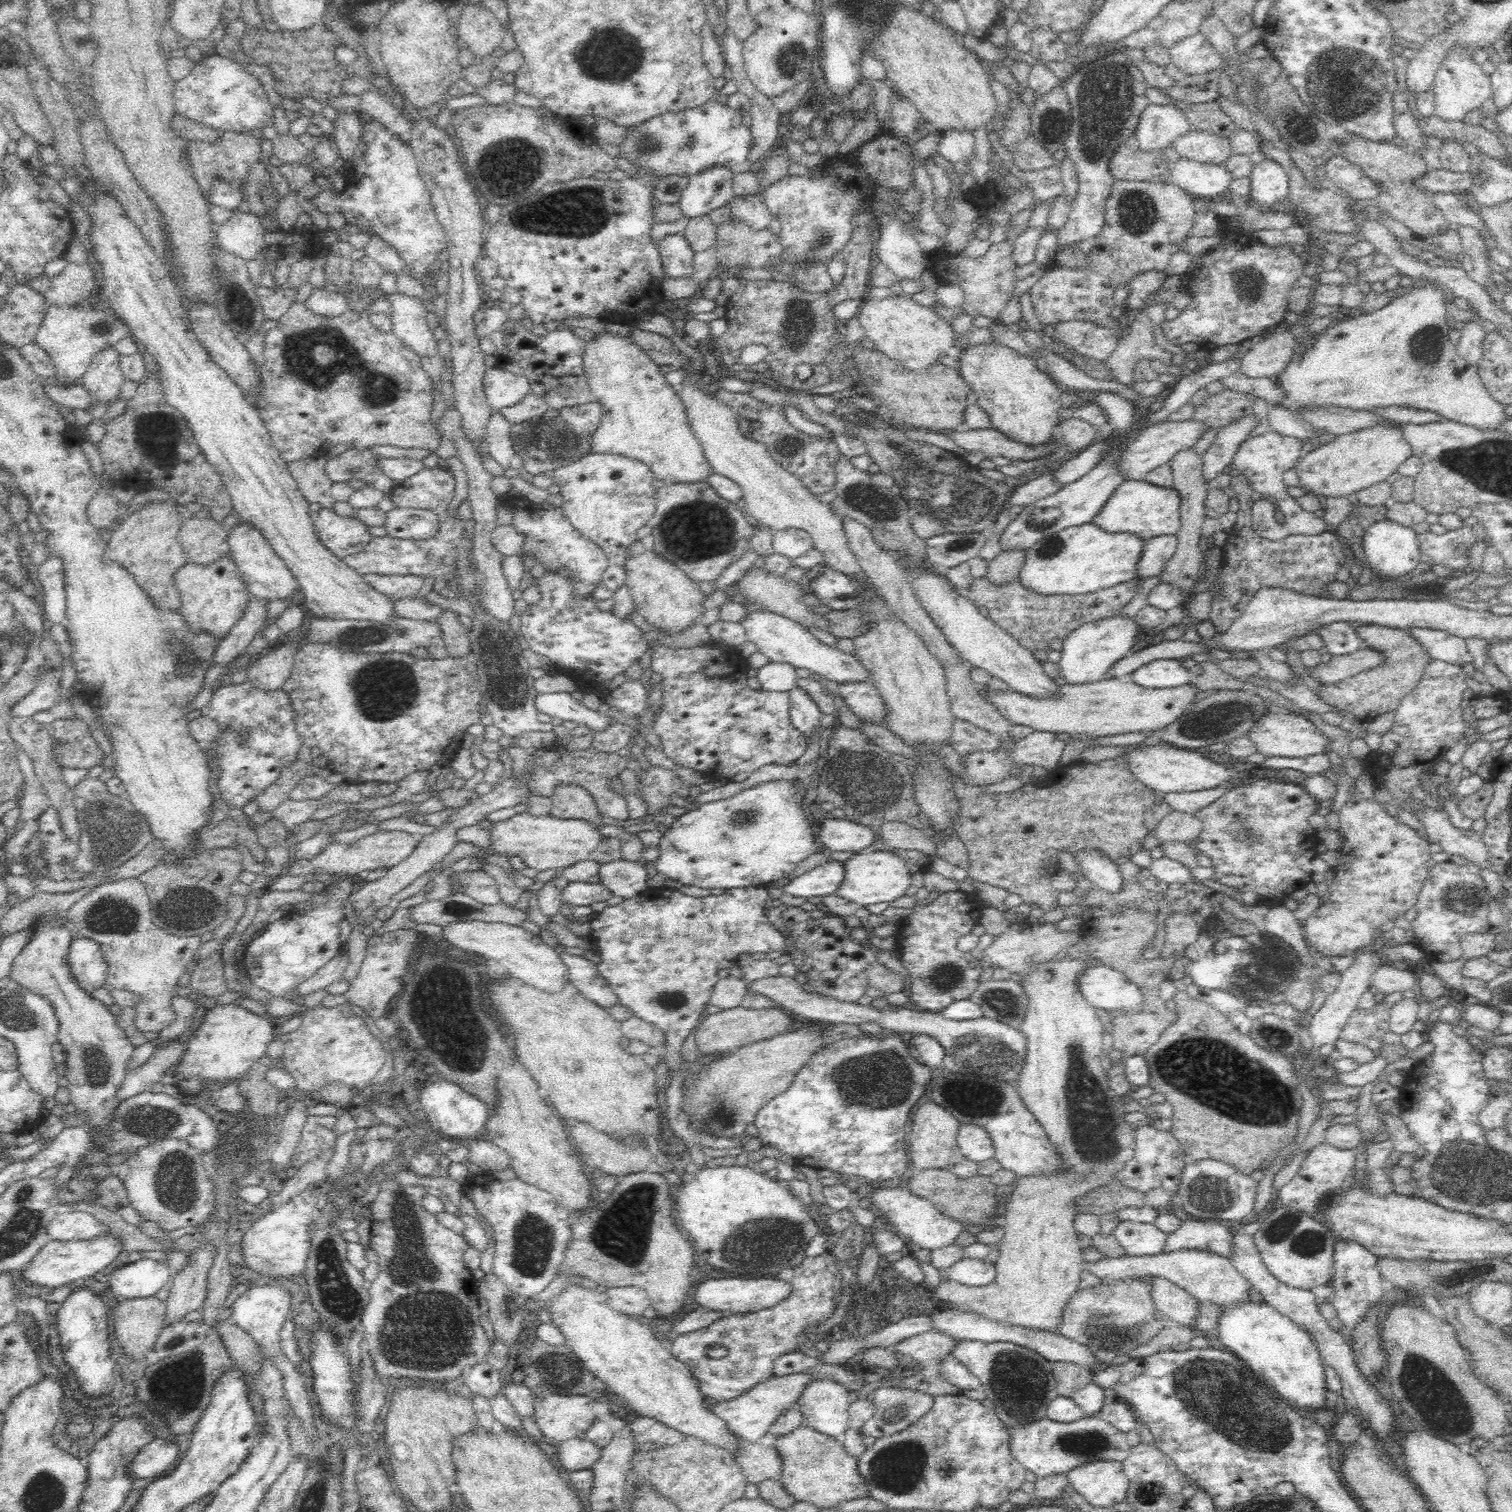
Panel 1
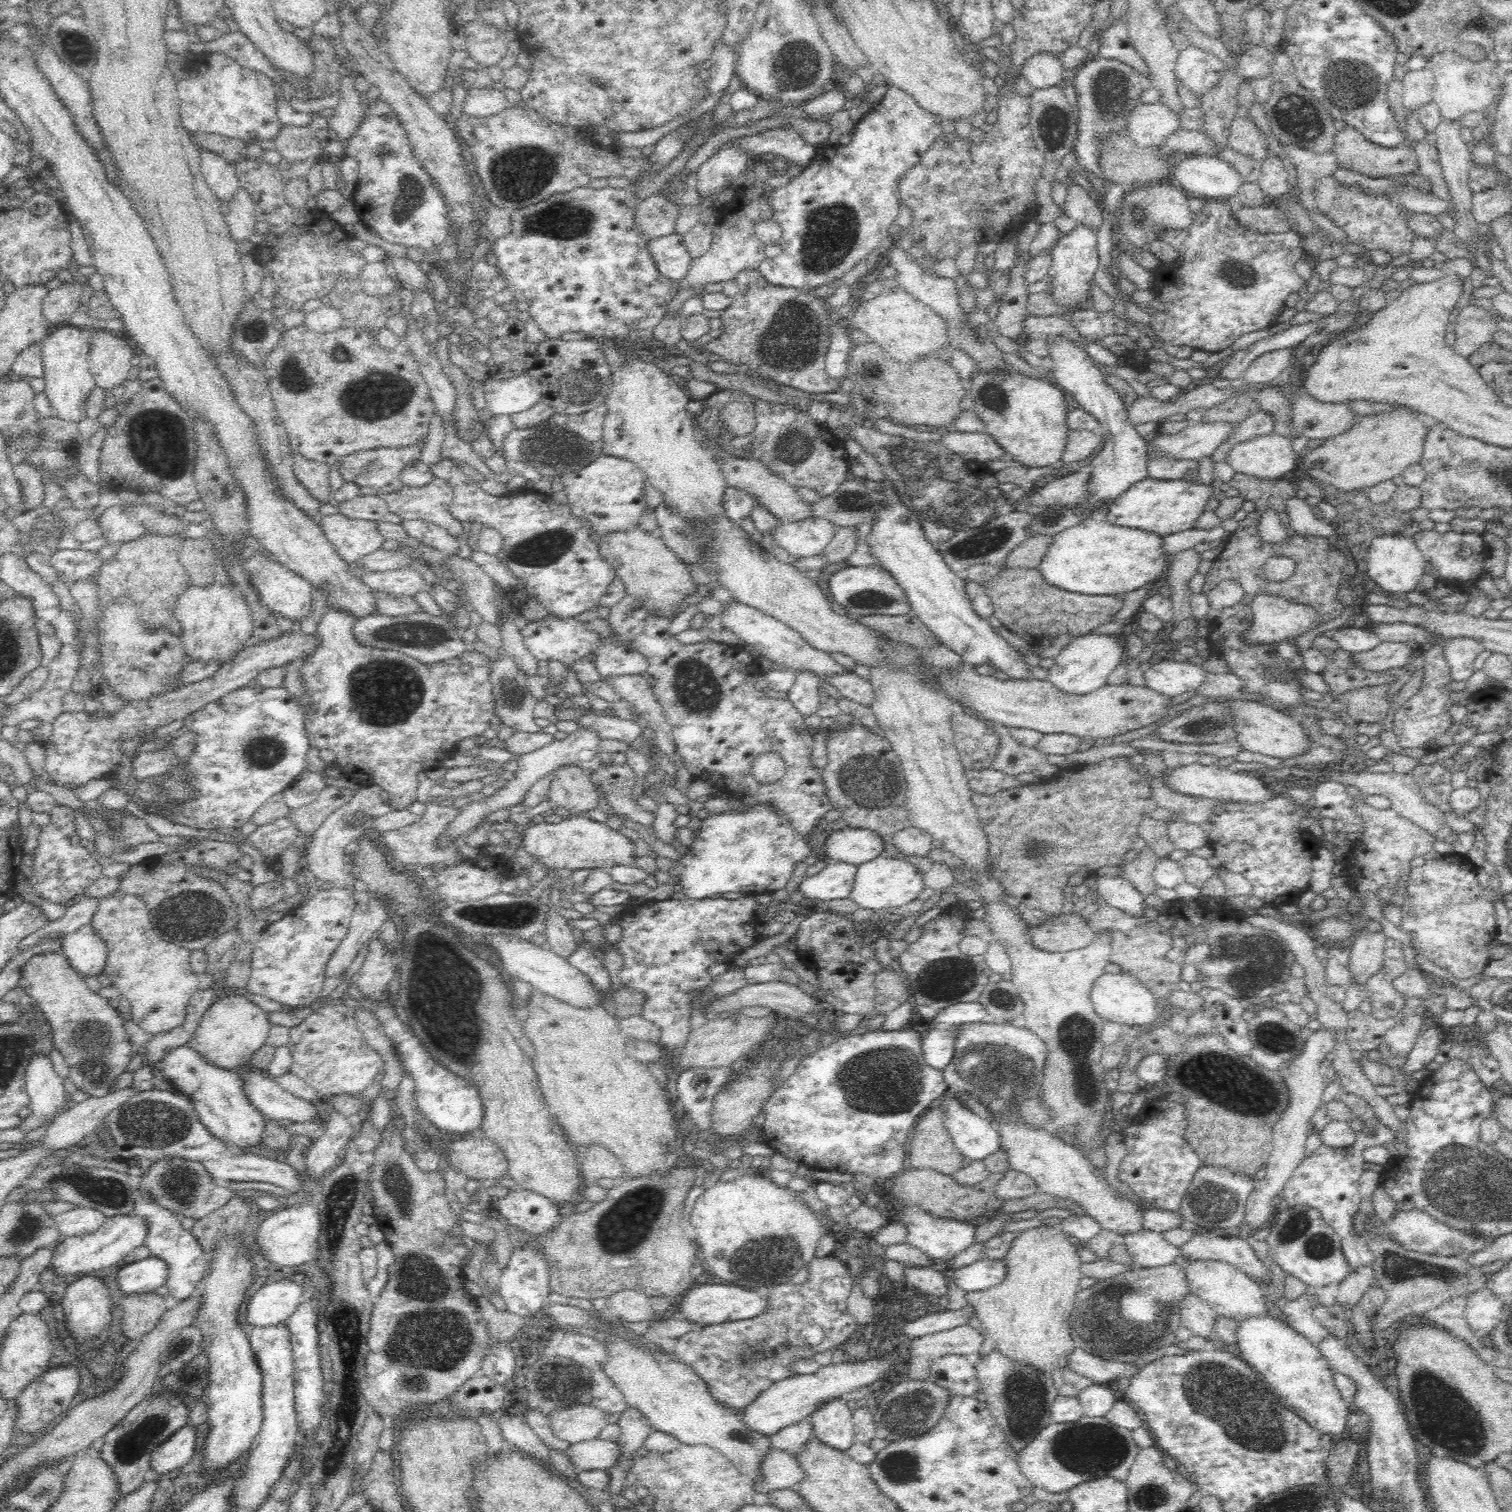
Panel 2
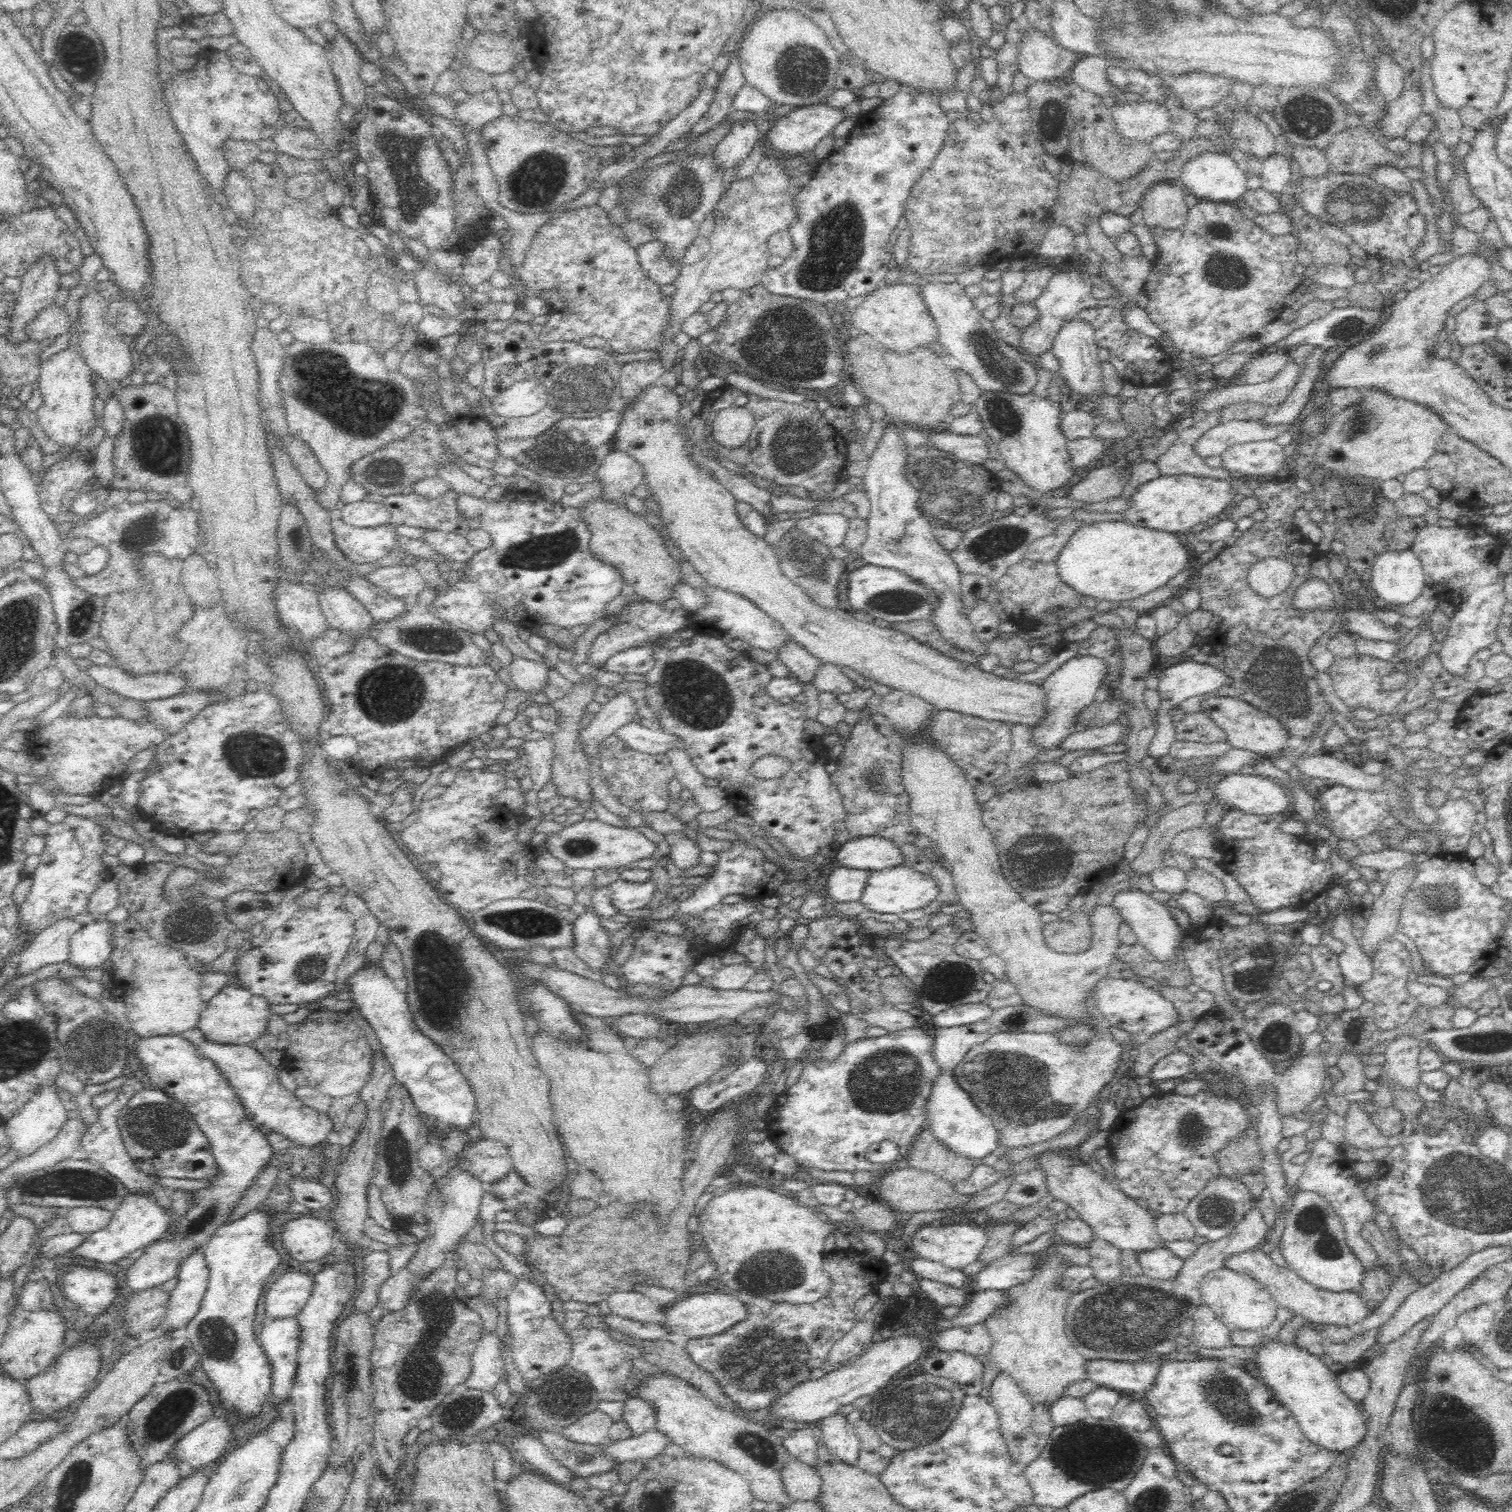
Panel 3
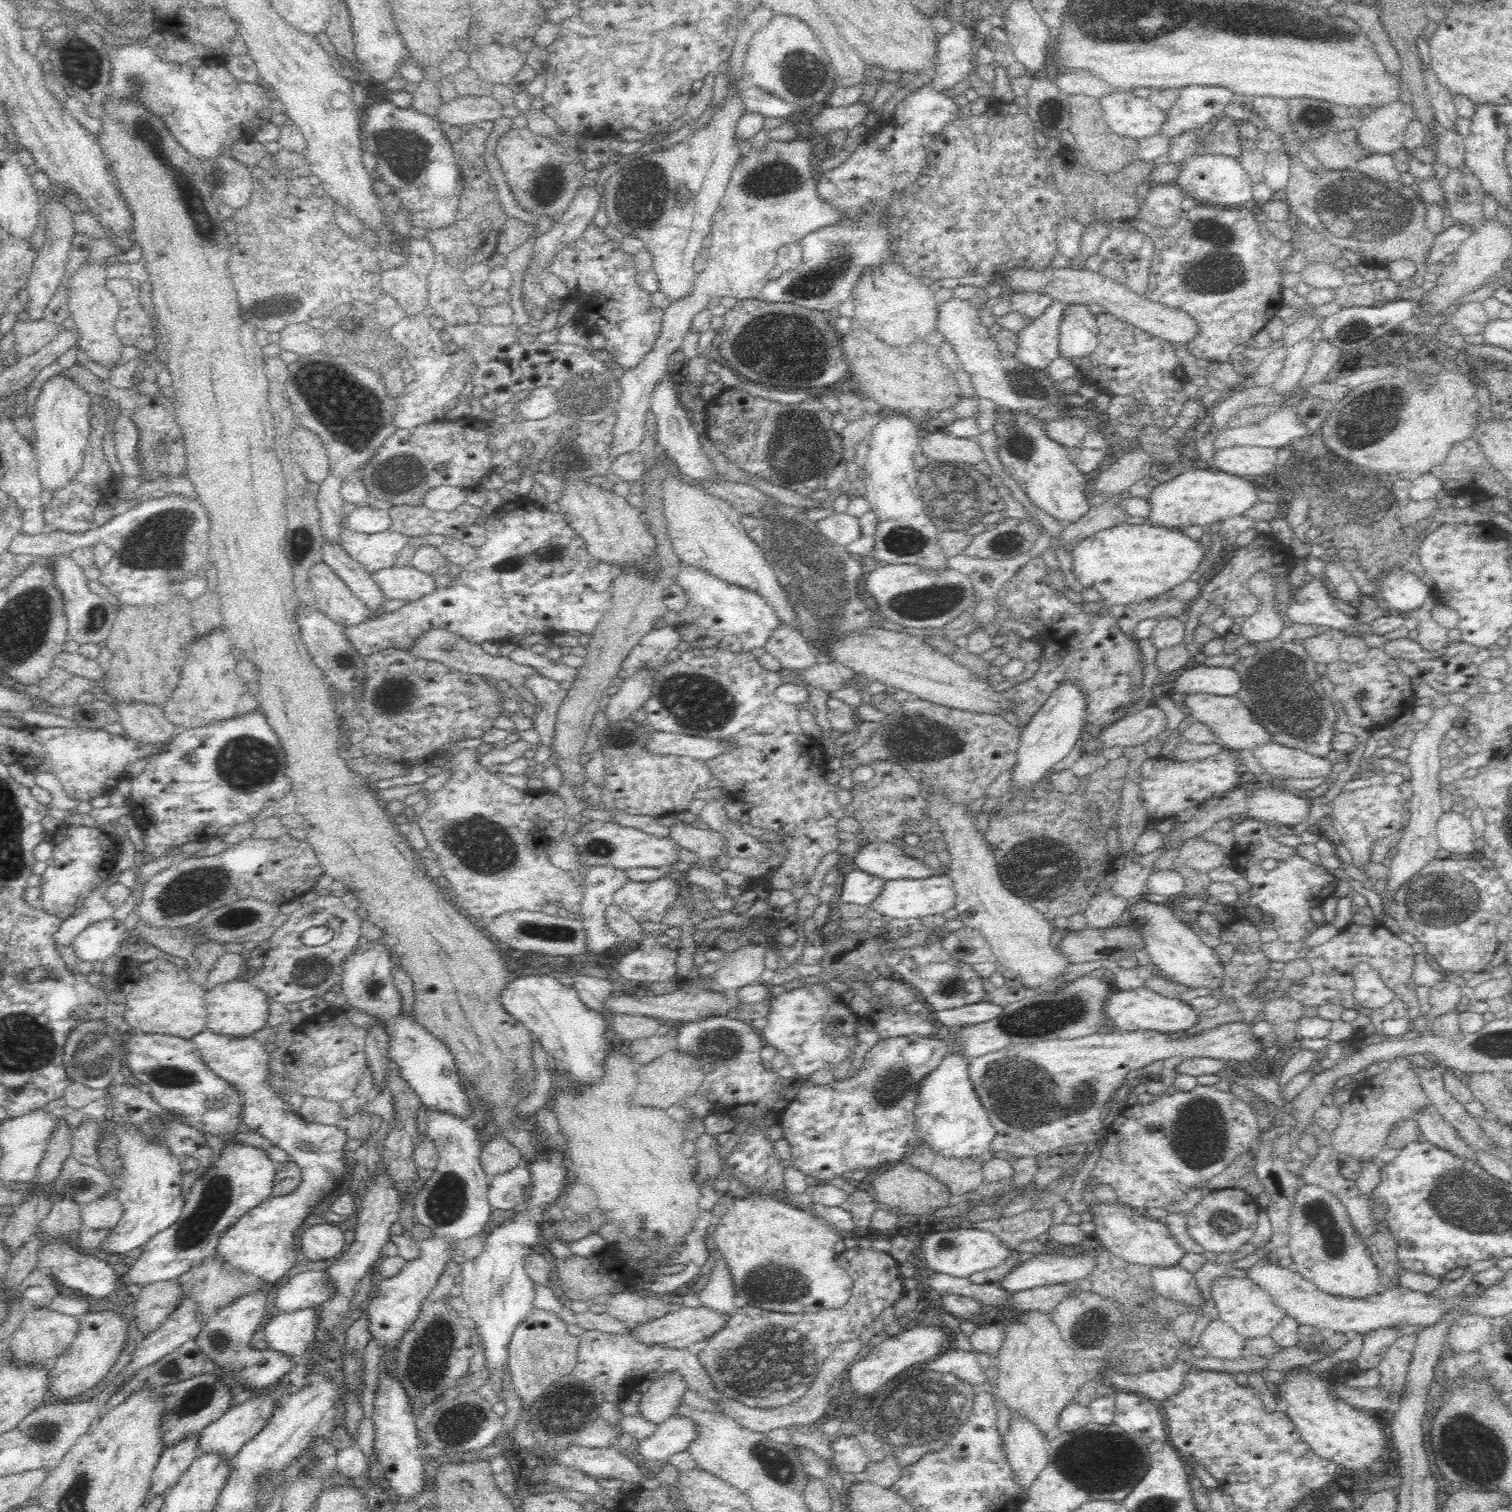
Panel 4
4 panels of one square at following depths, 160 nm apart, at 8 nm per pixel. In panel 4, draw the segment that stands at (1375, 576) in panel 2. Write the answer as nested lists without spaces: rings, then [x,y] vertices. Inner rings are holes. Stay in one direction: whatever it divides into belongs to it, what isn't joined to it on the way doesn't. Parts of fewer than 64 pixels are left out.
[[[1401,567],[1390,570],[1388,576],[1380,582],[1382,594],[1385,602],[1388,603],[1388,610],[1396,615],[1406,616],[1422,608],[1427,600],[1432,596],[1433,591],[1427,587],[1418,575],[1404,571]]]

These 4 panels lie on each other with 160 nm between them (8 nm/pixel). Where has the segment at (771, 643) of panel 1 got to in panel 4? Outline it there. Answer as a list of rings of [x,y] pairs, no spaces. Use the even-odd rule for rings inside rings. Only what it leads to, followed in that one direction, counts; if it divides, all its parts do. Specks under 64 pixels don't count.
[[[682,563],[675,583],[684,591],[687,606],[678,613],[673,628],[681,641],[689,645],[689,649],[720,649],[741,653],[765,648],[772,630],[781,622],[772,605],[758,592],[726,582],[697,566]]]

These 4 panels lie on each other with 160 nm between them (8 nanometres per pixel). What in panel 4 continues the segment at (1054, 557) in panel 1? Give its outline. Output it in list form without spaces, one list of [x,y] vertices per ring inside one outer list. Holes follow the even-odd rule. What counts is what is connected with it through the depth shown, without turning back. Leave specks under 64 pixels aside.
[[[1144,524],[1115,525],[1108,530],[1102,530],[1094,536],[1080,542],[1080,546],[1072,548],[1074,576],[1082,586],[1092,586],[1098,590],[1104,599],[1106,607],[1124,605],[1132,602],[1143,602],[1172,590],[1178,584],[1191,580],[1192,574],[1204,560],[1207,548],[1203,544],[1188,537],[1179,529],[1166,529],[1162,526]]]

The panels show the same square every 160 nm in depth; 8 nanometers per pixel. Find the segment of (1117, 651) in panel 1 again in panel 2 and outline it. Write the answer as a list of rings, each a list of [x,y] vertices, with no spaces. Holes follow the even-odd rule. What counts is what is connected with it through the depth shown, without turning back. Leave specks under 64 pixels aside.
[[[1123,634],[1082,635],[1071,640],[1055,658],[1054,666],[1048,669],[1047,680],[1060,692],[1068,695],[1087,695],[1106,685],[1106,678],[1125,658]]]

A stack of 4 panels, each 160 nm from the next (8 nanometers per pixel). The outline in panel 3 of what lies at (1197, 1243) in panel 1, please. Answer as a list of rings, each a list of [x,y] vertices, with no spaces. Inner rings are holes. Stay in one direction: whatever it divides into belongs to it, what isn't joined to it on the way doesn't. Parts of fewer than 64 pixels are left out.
[[[1262,1248],[1254,1249],[1248,1252],[1240,1253],[1239,1255],[1231,1256],[1226,1263],[1226,1268],[1248,1274],[1261,1282],[1267,1291],[1271,1294],[1271,1297],[1277,1302],[1281,1308],[1286,1308],[1292,1313],[1292,1316],[1298,1315],[1304,1319],[1304,1322],[1309,1326],[1320,1328],[1332,1329],[1340,1326],[1341,1328],[1351,1327],[1353,1324],[1362,1322],[1365,1318],[1368,1318],[1378,1307],[1381,1302],[1366,1302],[1359,1293],[1352,1292],[1328,1292],[1319,1288],[1316,1288],[1313,1284],[1306,1282],[1303,1278],[1300,1278],[1287,1264],[1283,1266],[1276,1265],[1272,1259],[1266,1255]]]

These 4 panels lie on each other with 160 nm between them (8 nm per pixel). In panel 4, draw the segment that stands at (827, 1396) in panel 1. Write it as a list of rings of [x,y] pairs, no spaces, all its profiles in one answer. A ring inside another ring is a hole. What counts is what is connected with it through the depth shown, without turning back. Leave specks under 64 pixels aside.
[[[854,1434],[846,1438],[832,1439],[832,1451],[835,1465],[842,1473],[846,1472],[848,1475],[859,1477],[864,1474],[870,1463]]]

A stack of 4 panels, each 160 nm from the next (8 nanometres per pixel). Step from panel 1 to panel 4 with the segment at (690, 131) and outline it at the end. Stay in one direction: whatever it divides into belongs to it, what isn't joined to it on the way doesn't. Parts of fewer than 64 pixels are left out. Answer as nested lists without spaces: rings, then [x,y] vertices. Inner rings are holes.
[[[858,102],[856,104],[845,106],[844,108],[836,108],[826,104],[819,114],[812,118],[812,130],[817,132],[818,136],[826,136],[831,131],[848,129],[851,130],[874,113],[866,103]]]

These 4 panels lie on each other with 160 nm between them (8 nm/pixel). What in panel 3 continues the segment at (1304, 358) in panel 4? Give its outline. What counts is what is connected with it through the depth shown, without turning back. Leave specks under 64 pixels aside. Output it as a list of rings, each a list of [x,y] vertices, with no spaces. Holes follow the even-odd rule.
[[[1288,352],[1288,360],[1286,360],[1286,364],[1284,364],[1284,368],[1270,380],[1266,380],[1266,382],[1261,382],[1260,384],[1253,385],[1236,385],[1232,384],[1230,386],[1226,386],[1224,388],[1218,389],[1218,391],[1208,391],[1207,393],[1200,394],[1197,398],[1196,402],[1193,404],[1194,410],[1200,415],[1205,414],[1206,412],[1210,412],[1210,410],[1216,410],[1216,408],[1220,408],[1220,406],[1233,405],[1236,403],[1240,403],[1242,400],[1248,400],[1256,403],[1262,403],[1266,406],[1274,406],[1278,404],[1278,402],[1282,402],[1292,389],[1295,387],[1296,381],[1298,380],[1301,374],[1302,363],[1298,363],[1294,361],[1294,359],[1289,355]]]

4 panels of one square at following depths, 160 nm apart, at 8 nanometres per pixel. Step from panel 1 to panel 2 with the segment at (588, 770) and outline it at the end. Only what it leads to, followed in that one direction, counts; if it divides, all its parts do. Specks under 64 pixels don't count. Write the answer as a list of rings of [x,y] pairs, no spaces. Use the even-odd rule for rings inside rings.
[[[602,765],[595,773],[590,774],[592,782],[603,788],[607,794],[607,801],[621,819],[627,818],[642,824],[652,826],[655,814],[644,810],[632,799],[632,787],[636,782],[636,774],[626,765]]]

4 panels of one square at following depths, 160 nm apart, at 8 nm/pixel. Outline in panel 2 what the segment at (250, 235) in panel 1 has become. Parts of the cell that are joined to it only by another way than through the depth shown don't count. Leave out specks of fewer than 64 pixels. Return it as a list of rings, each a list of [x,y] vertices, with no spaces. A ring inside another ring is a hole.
[[[238,186],[232,198],[229,198],[225,221],[228,223],[230,236],[237,243],[246,240],[256,231],[258,220],[255,217],[255,202],[245,188]]]

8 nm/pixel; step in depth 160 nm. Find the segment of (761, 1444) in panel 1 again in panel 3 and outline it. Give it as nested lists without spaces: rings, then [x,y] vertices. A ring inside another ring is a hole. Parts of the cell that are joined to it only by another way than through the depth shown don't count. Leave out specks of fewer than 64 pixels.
[[[791,1458],[783,1468],[784,1489],[794,1501],[815,1502],[819,1504],[822,1494],[822,1478],[812,1467]]]

